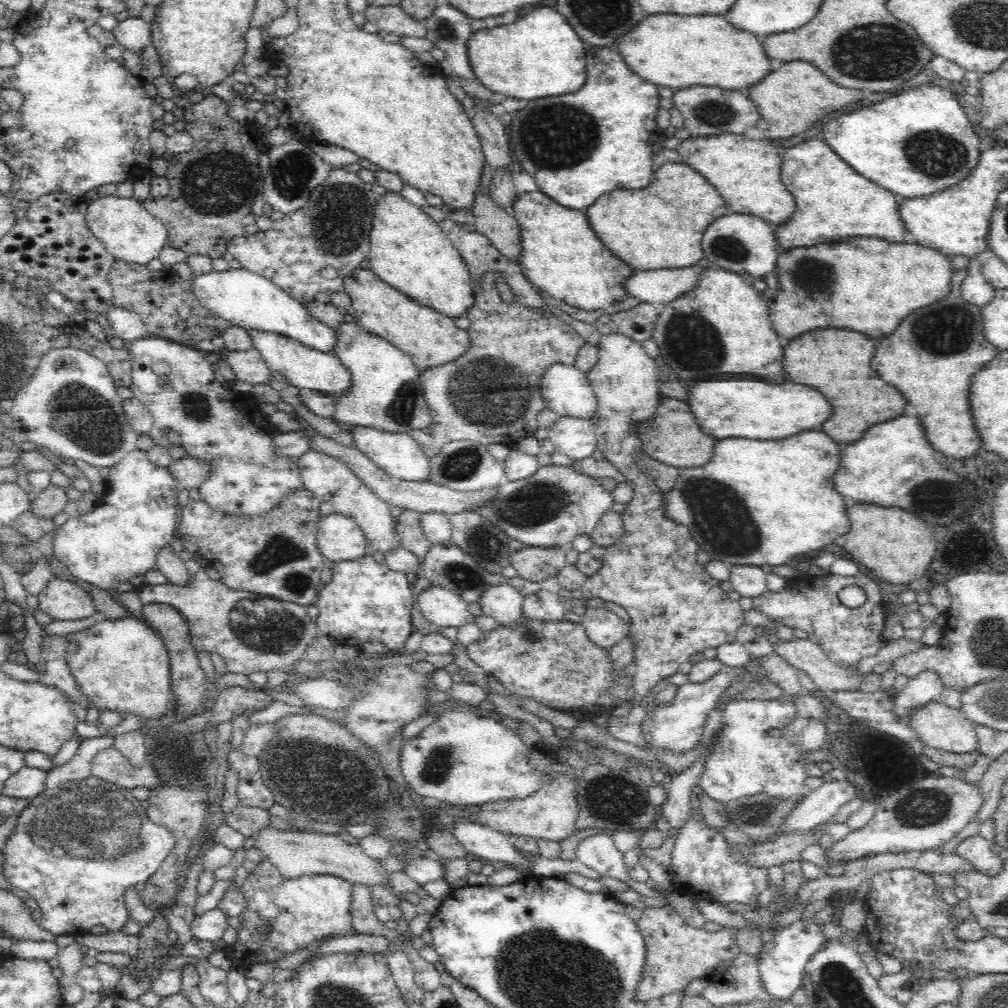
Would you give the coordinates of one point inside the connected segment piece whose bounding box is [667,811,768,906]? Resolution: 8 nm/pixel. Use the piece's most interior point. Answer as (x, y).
(701, 865)

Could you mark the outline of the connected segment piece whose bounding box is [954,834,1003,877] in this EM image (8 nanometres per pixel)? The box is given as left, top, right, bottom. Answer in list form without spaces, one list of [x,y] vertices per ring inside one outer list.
[[[979,834],[964,838],[954,849],[978,872],[994,877],[1003,868],[1002,861],[992,854],[988,841]]]

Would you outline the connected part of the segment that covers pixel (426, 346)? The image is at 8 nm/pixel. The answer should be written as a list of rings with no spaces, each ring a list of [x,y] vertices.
[[[355,269],[345,280],[345,292],[351,298],[351,306],[355,310],[354,320],[364,327],[368,333],[377,335],[409,354],[423,371],[432,366],[446,364],[458,356],[462,356],[470,347],[467,330],[455,326],[449,316],[428,306],[422,306],[380,279],[372,269]]]

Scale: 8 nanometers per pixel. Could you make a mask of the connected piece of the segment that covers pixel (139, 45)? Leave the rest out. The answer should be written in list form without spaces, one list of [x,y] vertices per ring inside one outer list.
[[[128,17],[123,22],[117,22],[112,34],[116,43],[121,44],[124,50],[140,54],[151,45],[150,23],[138,17]]]

